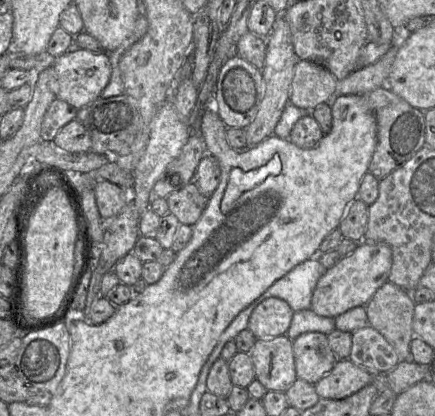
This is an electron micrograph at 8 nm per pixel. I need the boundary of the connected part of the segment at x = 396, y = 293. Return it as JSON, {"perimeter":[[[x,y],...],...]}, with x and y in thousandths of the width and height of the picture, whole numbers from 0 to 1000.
{"perimeter":[[[890,675],[841,733],[848,781],[885,810],[920,868],[945,865],[954,731],[943,702]]]}

